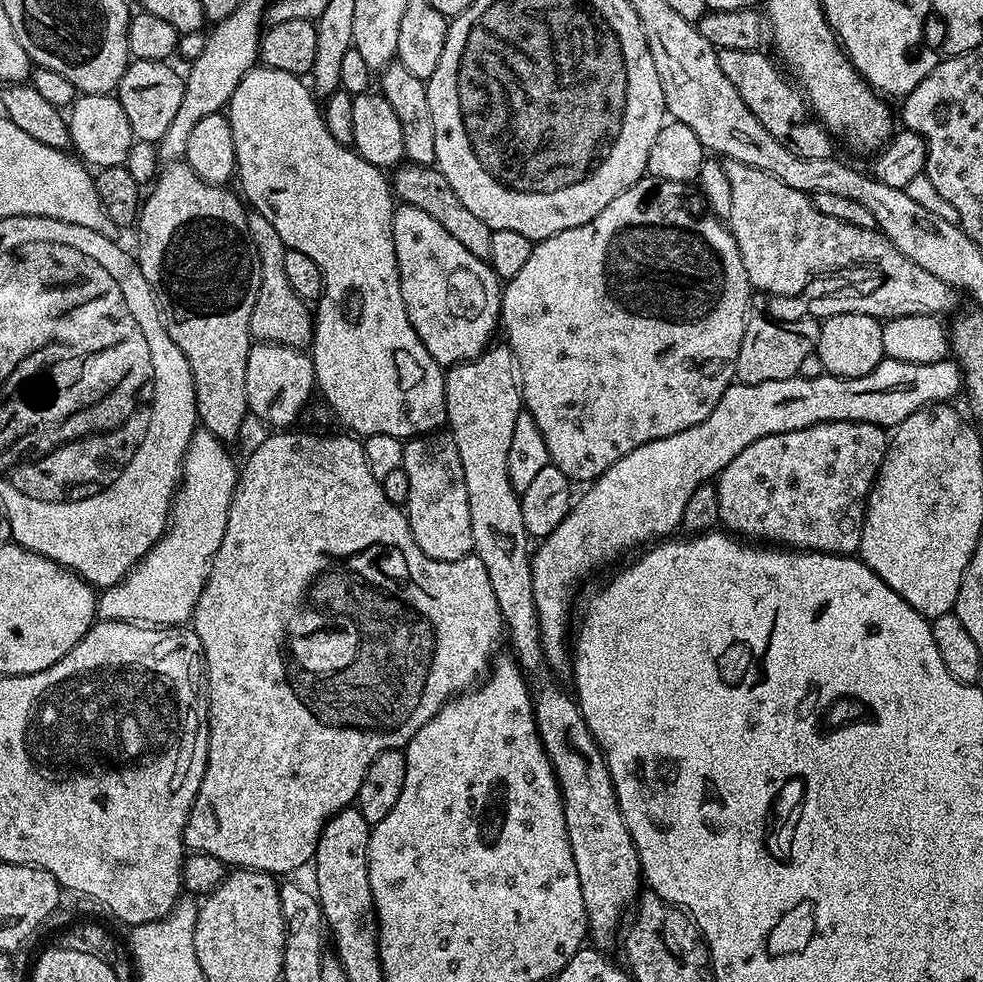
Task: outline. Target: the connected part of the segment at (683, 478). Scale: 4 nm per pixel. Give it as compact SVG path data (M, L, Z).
M945 358L938 362L919 364L918 362L902 362L901 360L883 359L868 376L862 378L842 378L841 376L804 376L797 374L789 380L778 382L758 382L742 384L733 382L722 394L718 406L710 414L710 418L702 418L698 426L690 426L690 430L682 430L678 434L670 434L666 438L658 438L654 442L646 442L638 446L638 450L630 450L614 466L610 466L601 476L587 485L584 497L577 499L568 512L567 518L550 533L543 537L540 544L535 545L531 553L532 589L536 613L540 619L540 637L544 643L544 655L556 668L569 663L570 660L570 628L568 632L568 603L576 592L576 584L580 584L595 568L608 564L619 558L623 552L631 548L651 545L661 538L673 535L672 531L680 528L680 520L684 517L686 502L690 502L690 494L698 490L698 486L713 478L719 477L721 470L731 460L738 458L750 442L758 442L758 438L766 438L770 434L802 430L806 426L825 424L831 420L849 420L850 422L870 422L885 430L895 429L910 414L928 404L939 404L951 401L951 396L961 395L962 373L955 359Z

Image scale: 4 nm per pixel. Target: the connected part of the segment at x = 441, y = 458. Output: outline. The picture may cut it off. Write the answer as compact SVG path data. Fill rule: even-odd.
M437 430L411 437L404 445L403 467L410 482L406 505L408 525L422 554L442 562L473 555L466 474L462 474L462 458L458 458L458 446L452 433Z

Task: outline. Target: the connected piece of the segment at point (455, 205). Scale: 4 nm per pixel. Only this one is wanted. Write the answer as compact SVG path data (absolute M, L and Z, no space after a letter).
M404 162L395 169L394 175L391 177L390 187L403 203L418 206L418 210L426 210L426 214L430 214L430 218L434 218L434 222L438 222L442 230L447 230L451 236L458 238L458 242L462 242L462 246L466 246L470 254L487 260L492 229L486 226L486 222L482 222L482 218L474 218L474 214L470 214L470 210L466 210L466 206L458 202L458 194L450 190L450 182L446 182L439 168Z

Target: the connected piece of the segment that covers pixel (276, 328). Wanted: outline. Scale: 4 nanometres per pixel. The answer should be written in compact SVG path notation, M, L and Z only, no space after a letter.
M255 210L248 212L248 229L256 247L262 270L262 282L258 290L258 298L254 302L254 310L250 314L250 330L252 339L265 344L281 344L287 348L307 349L312 342L312 326L314 312L305 301L290 290L290 282L286 282L286 269L282 266L285 246L282 238L278 238L278 230L262 218Z

